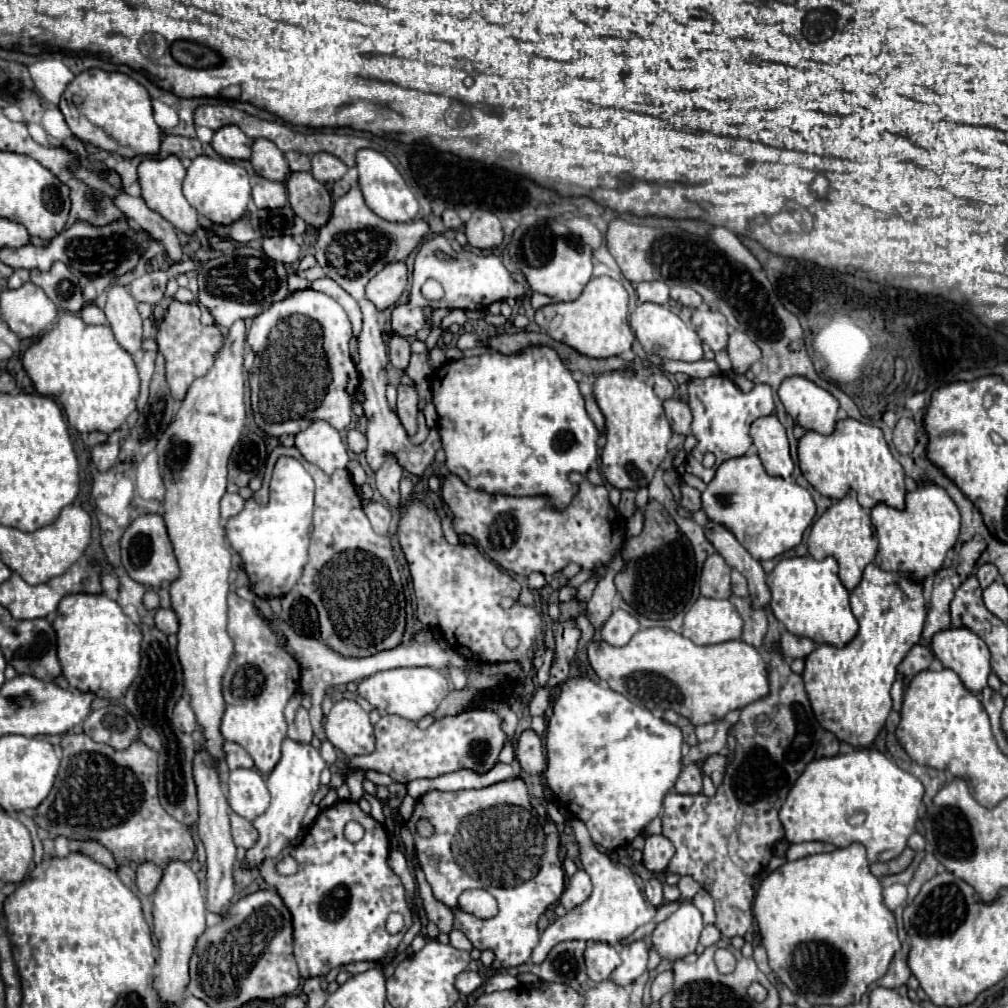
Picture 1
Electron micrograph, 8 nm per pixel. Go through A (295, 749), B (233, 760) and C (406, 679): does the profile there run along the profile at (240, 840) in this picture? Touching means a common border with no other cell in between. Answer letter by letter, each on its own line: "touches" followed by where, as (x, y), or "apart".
A: touches (257, 835)
B: apart
C: apart

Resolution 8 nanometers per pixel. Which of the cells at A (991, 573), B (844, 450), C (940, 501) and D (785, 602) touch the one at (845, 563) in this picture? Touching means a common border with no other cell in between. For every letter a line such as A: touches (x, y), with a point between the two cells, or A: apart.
A: apart
B: touches (856, 496)
C: touches (875, 534)
D: touches (837, 570)

